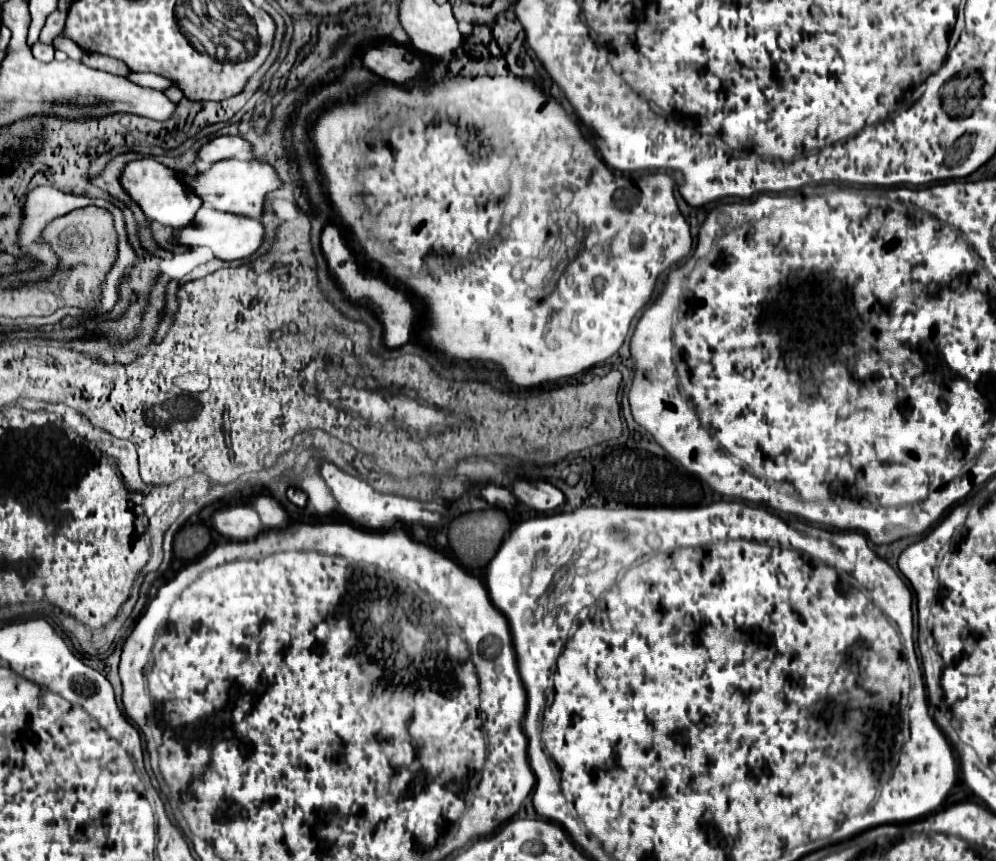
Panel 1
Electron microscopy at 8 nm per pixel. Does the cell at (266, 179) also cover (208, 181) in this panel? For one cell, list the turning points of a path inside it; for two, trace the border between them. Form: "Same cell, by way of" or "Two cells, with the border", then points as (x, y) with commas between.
Same cell, by way of (237, 183)

